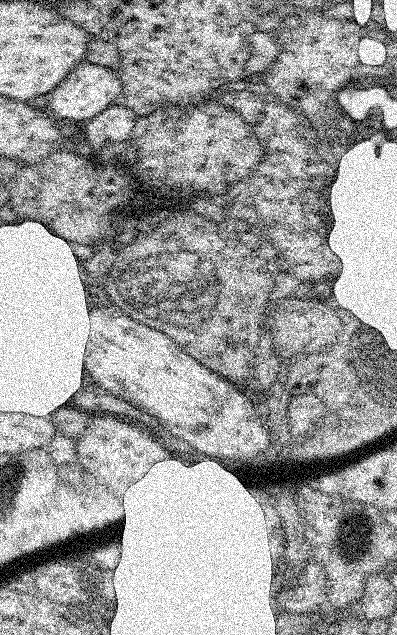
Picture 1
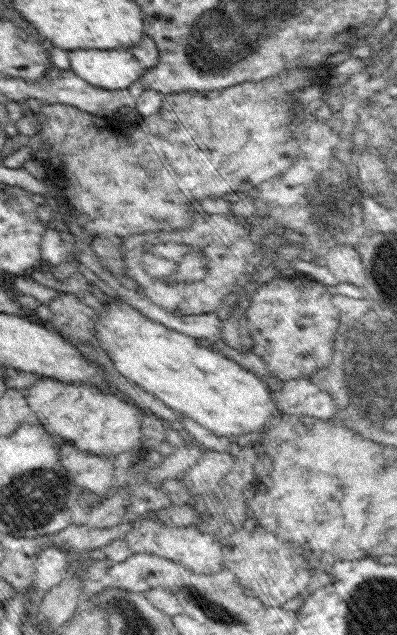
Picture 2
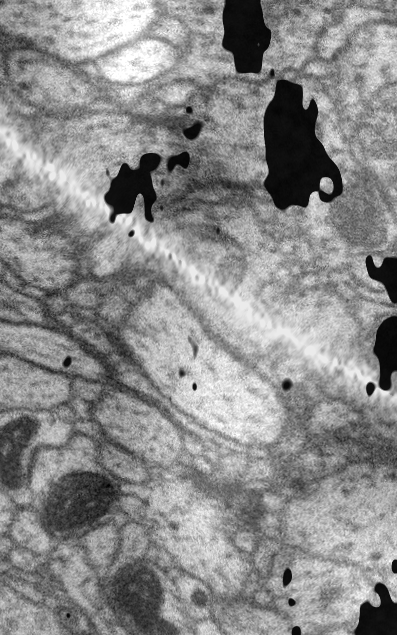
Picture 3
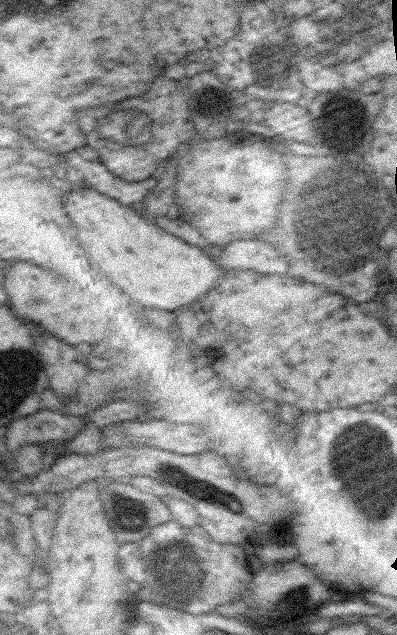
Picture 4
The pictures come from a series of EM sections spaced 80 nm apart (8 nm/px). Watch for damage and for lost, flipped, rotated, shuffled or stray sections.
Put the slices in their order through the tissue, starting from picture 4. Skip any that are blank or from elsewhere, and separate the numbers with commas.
4, 2, 3, 1

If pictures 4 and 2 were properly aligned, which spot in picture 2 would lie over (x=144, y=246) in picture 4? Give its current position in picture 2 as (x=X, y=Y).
(x=208, y=374)

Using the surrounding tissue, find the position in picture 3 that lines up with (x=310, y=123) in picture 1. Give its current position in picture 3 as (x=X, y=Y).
(x=349, y=118)

